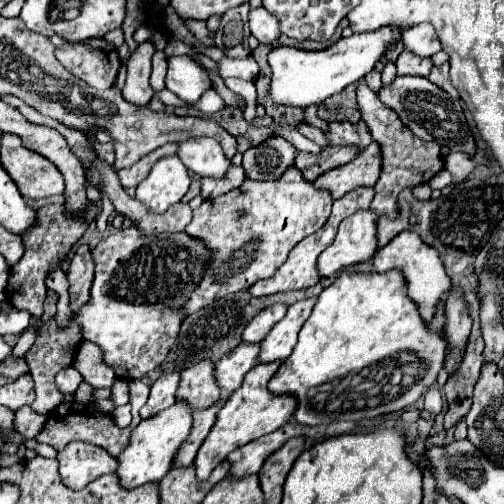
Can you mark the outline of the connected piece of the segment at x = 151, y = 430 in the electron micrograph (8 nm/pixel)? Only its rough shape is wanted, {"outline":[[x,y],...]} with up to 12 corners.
{"outline":[[184,403],[144,419],[116,457],[124,489],[158,483],[192,429]]}

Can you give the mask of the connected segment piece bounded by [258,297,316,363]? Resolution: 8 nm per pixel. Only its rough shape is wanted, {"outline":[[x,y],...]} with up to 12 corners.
{"outline":[[298,301],[260,341],[258,363],[284,361],[316,303]]}

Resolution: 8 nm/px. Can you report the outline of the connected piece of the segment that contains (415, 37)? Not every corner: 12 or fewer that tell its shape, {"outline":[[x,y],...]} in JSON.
{"outline":[[430,23],[406,29],[404,47],[420,57],[432,57],[442,49]]}

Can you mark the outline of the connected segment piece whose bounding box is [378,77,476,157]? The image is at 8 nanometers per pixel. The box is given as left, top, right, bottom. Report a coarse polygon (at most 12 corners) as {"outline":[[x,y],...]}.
{"outline":[[396,77],[384,105],[420,139],[476,153],[460,101],[426,77]]}

